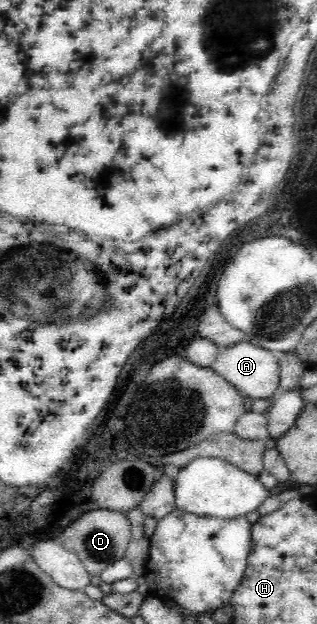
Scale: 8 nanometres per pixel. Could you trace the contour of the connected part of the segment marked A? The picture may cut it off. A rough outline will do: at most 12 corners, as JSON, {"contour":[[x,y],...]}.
{"contour":[[219,349],[212,369],[244,397],[279,392],[277,354]]}

